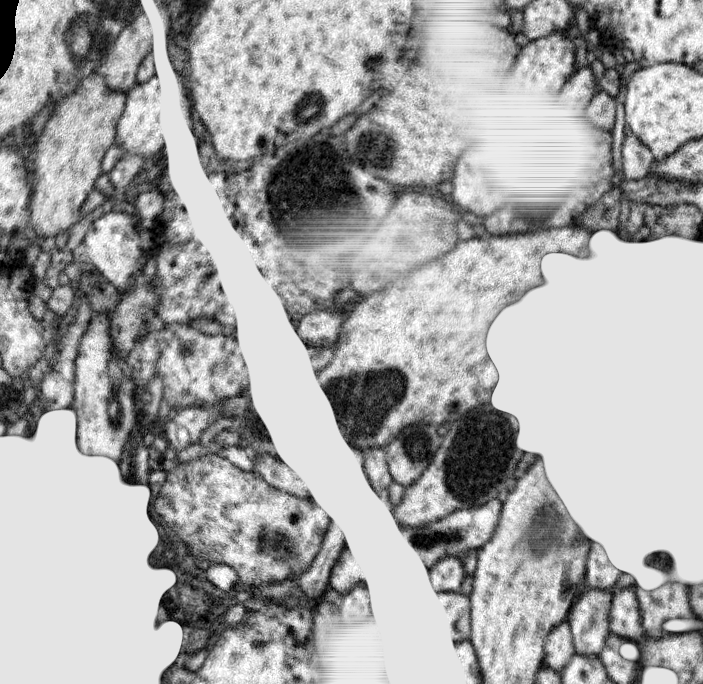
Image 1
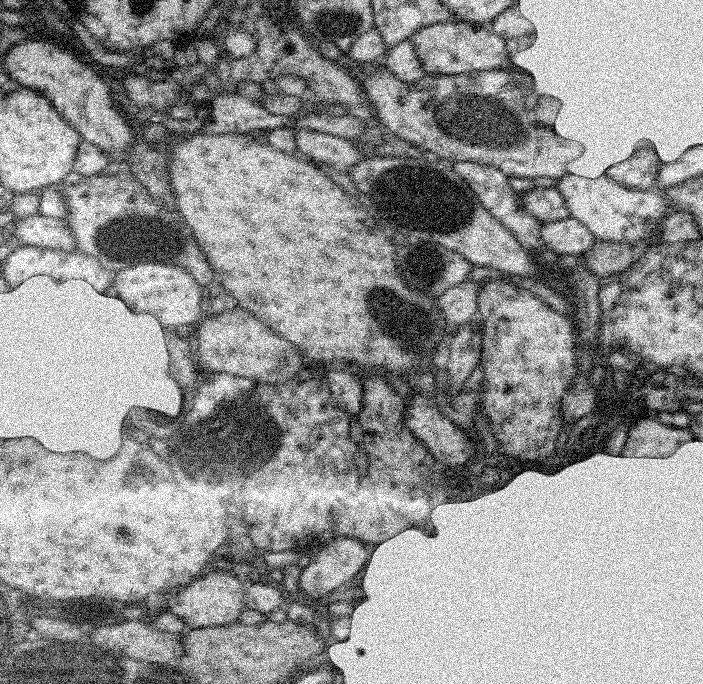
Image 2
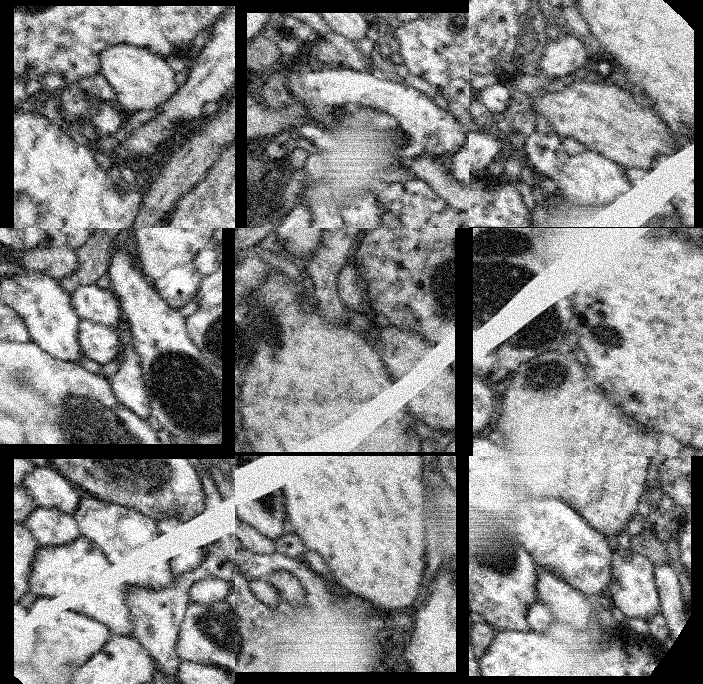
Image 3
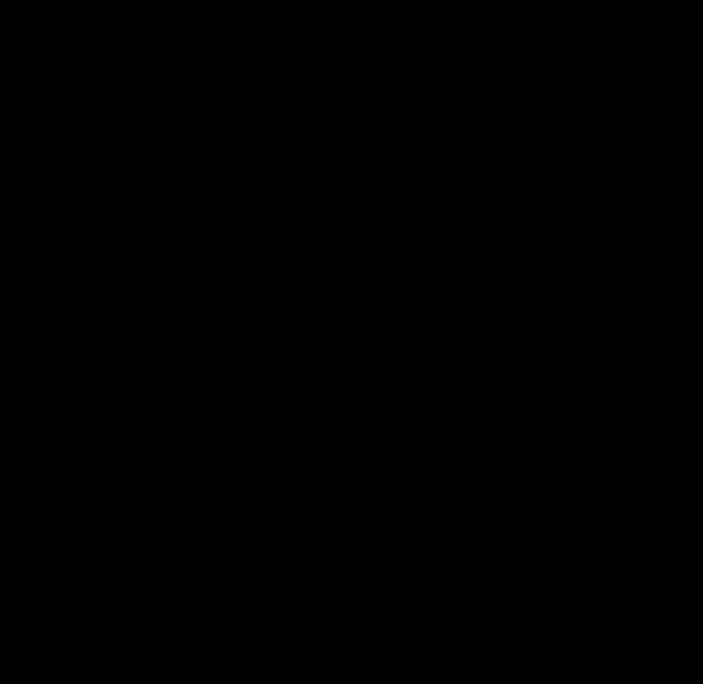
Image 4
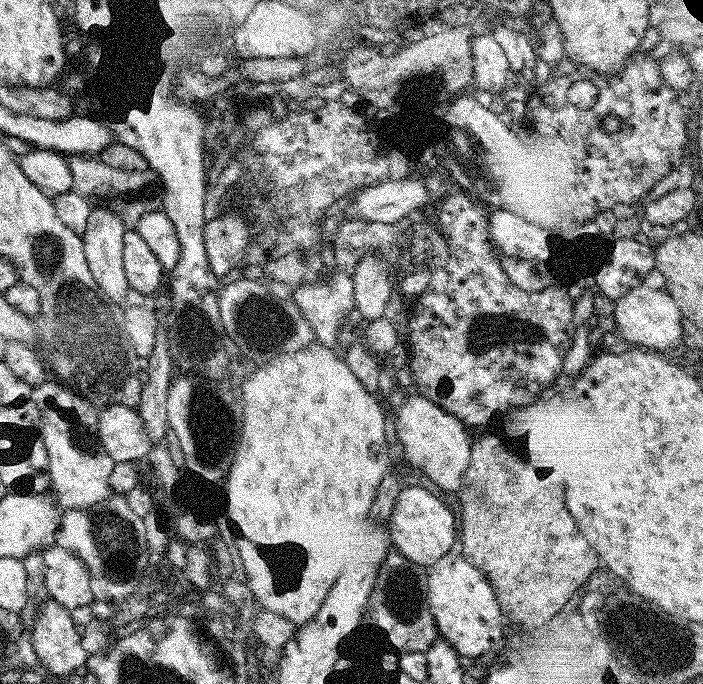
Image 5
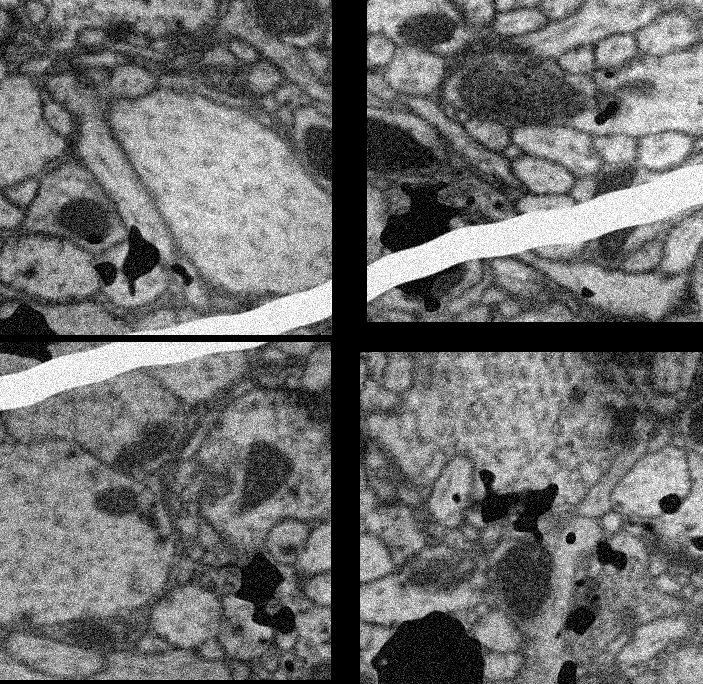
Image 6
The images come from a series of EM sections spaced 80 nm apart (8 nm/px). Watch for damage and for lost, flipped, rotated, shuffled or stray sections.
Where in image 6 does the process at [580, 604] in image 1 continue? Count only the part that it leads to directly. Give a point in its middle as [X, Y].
[522, 21]

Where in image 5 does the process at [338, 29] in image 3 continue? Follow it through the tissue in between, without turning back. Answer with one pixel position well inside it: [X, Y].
[491, 66]

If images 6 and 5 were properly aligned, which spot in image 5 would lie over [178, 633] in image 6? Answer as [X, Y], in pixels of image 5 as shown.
[668, 316]

